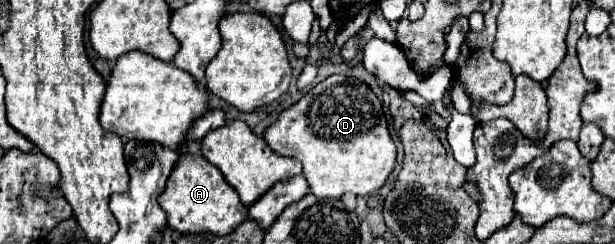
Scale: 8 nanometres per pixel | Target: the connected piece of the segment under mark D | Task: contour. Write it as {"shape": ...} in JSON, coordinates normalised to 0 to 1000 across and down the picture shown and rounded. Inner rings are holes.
{"shape":[[[538,303],[532,328],[519,336],[512,361],[506,361],[483,426],[460,451],[444,516],[431,533],[431,582],[457,639],[480,639],[493,672],[493,721],[499,730],[506,762],[506,795],[519,811],[554,811],[564,787],[574,787],[580,803],[600,803],[610,779],[616,779],[633,713],[642,689],[646,656],[646,598],[633,549],[629,484],[623,451],[613,451],[603,393],[610,377],[574,311],[558,303]]]}

